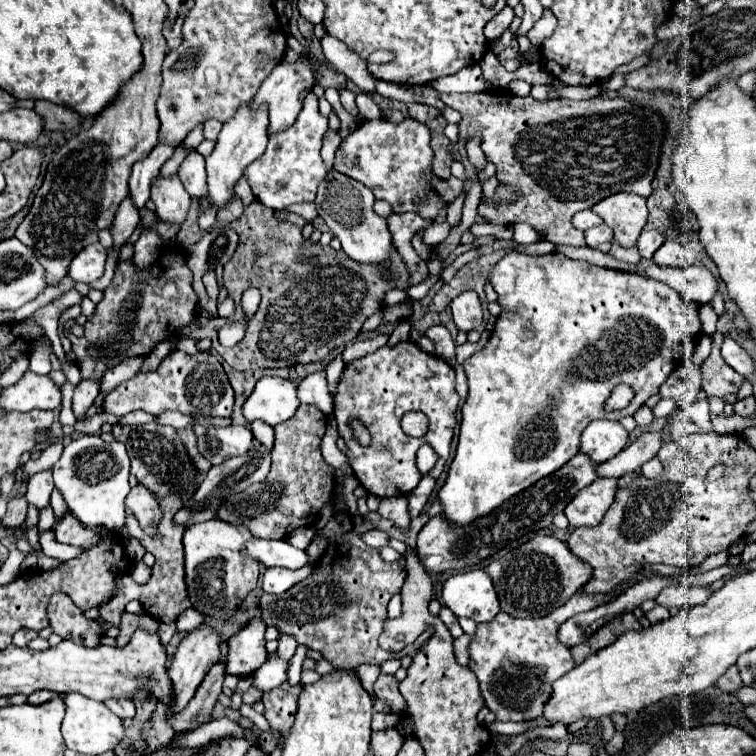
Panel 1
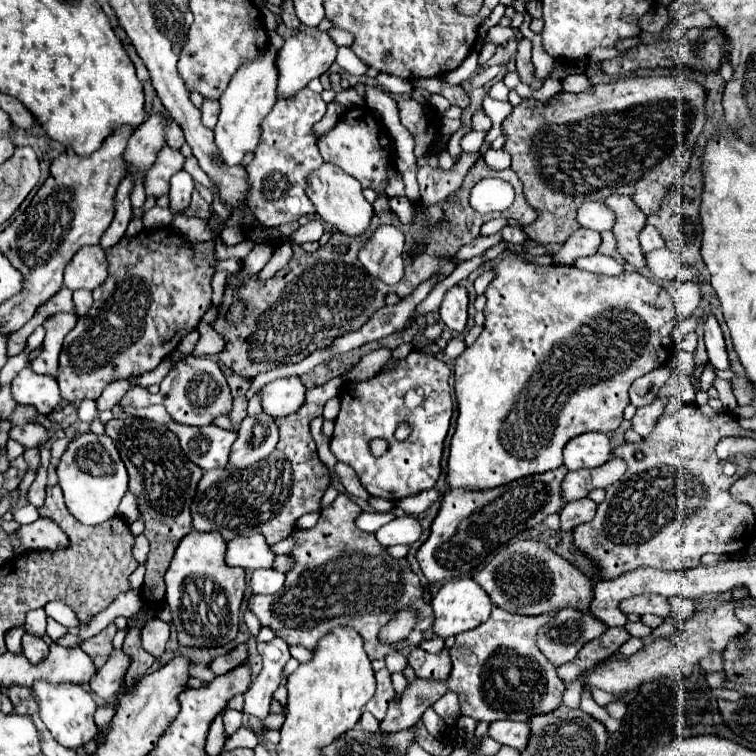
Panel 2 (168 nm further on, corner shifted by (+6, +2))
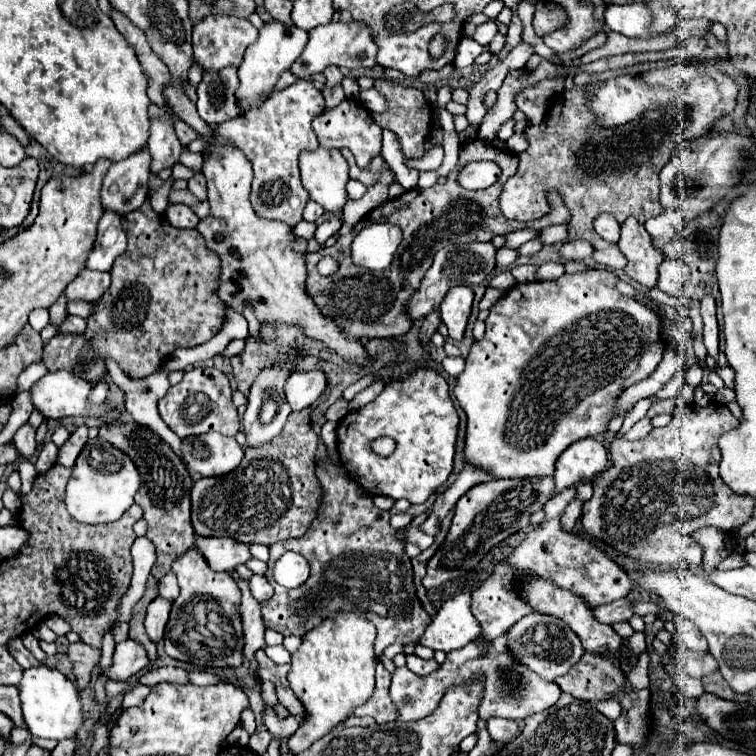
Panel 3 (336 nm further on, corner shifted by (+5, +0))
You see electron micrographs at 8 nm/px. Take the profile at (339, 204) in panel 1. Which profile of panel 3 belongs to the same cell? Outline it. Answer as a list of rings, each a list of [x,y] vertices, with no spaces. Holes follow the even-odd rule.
[[[317,148],[315,152],[303,152],[299,156],[299,168],[303,188],[309,192],[311,200],[321,204],[325,212],[341,214],[349,202],[345,188],[349,182],[349,168],[343,154],[339,150],[323,148]]]

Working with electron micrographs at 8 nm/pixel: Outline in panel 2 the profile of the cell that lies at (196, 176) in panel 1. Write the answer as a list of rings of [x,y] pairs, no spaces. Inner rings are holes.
[[[180,170],[178,174],[172,176],[170,180],[170,210],[182,212],[190,206],[190,194],[194,190],[194,180],[188,172]]]

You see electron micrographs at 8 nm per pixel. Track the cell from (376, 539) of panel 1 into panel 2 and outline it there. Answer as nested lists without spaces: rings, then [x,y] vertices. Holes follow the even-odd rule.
[[[404,514],[382,526],[376,532],[376,538],[382,546],[394,546],[394,544],[412,544],[420,538],[420,534],[422,534],[422,526],[418,518]]]

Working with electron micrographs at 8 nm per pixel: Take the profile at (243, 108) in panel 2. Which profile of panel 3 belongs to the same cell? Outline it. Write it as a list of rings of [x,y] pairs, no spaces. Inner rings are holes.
[[[271,22],[259,30],[257,42],[253,42],[253,46],[247,48],[247,54],[237,70],[239,88],[235,90],[235,100],[243,114],[253,108],[263,106],[263,102],[267,100],[267,94],[271,94],[271,90],[275,88],[279,76],[299,58],[305,44],[307,44],[307,32],[297,26],[285,28],[279,22]]]

